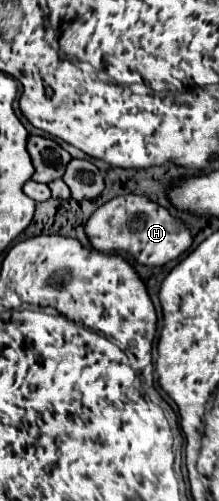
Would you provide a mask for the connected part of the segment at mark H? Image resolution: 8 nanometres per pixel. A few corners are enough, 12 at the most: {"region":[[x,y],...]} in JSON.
{"region":[[117,196],[85,224],[97,252],[163,266],[189,228],[145,196]]}

